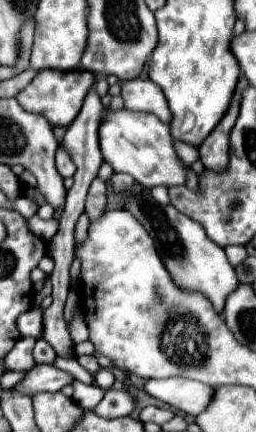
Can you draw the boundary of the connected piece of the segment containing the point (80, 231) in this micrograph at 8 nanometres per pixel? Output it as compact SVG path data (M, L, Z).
M83 213L76 224L75 227L75 242L76 244L81 244L87 237L87 231L89 227L89 219L85 213Z

